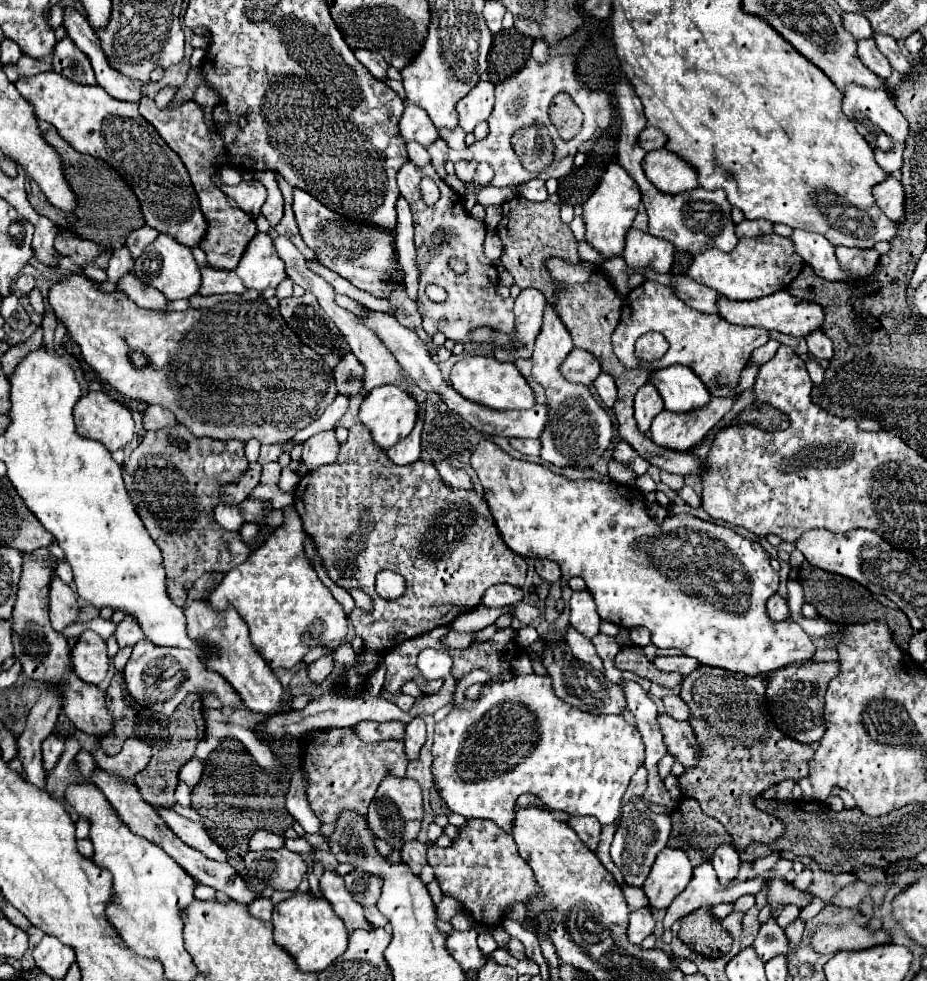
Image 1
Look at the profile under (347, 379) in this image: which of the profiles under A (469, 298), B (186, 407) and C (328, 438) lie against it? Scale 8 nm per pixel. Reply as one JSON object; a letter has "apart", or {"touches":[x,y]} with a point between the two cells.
{"A":"apart","B":{"touches":[334,381]},"C":"apart"}

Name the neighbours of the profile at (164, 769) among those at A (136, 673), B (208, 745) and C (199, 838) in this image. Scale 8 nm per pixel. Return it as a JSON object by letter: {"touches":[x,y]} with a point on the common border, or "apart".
{"A":{"touches":[147,708]},"B":{"touches":[197,744]},"C":{"touches":[163,805]}}

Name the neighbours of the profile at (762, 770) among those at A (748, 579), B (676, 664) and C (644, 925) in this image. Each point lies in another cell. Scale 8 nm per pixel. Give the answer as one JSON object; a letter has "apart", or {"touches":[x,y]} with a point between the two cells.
{"A":{"touches":[733,671]},"B":{"touches":[692,671]},"C":"apart"}

